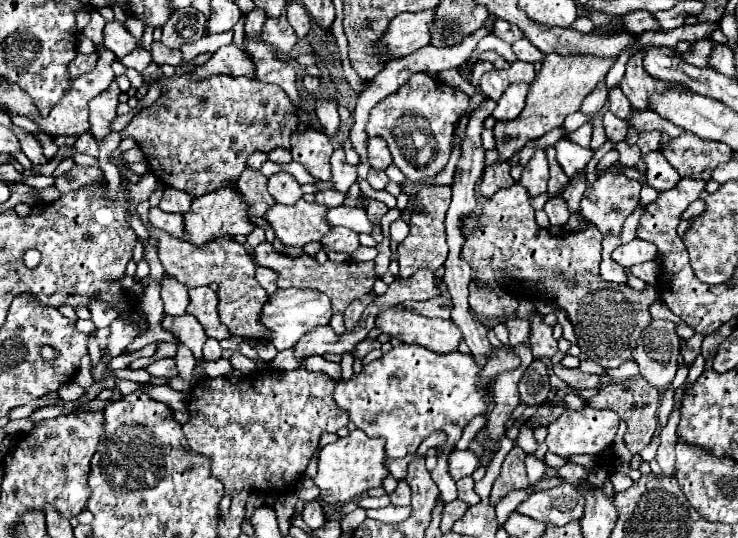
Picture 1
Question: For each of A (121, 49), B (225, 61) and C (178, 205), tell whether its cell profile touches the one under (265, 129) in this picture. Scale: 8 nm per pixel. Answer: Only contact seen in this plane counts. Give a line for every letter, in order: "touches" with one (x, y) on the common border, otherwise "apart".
A: apart
B: touches (218, 74)
C: touches (179, 188)

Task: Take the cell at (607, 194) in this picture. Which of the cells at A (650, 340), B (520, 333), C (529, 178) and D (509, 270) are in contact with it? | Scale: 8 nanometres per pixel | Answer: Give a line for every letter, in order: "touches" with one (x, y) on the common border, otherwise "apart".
A: apart
B: apart
C: apart
D: touches (598, 230)

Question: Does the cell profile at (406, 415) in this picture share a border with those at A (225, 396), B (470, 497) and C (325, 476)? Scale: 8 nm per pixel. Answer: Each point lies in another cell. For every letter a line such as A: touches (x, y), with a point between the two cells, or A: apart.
A: touches (339, 404)
B: touches (456, 489)
C: touches (375, 437)

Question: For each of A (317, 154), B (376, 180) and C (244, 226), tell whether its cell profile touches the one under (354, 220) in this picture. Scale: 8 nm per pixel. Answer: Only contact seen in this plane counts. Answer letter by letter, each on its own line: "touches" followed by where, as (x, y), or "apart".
A: apart
B: apart
C: apart

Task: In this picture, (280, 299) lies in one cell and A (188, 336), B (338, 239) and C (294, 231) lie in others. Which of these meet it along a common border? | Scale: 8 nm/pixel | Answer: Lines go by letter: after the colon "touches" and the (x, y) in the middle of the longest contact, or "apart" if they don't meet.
A: apart
B: apart
C: apart

